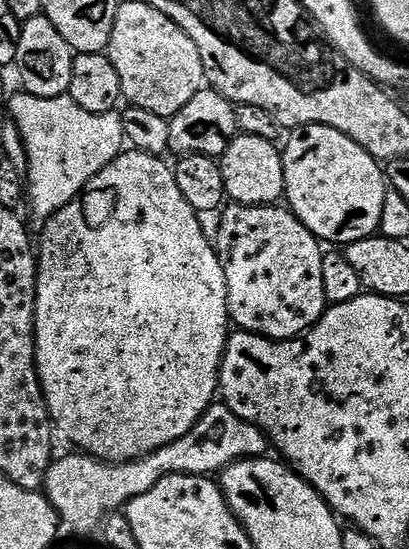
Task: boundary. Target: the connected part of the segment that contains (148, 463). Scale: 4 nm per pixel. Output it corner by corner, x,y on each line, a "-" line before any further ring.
215,402
198,419
196,426
192,430
188,430
188,434
184,434
184,438
178,438
176,442
142,457
141,460
129,460
123,464
108,464
85,454
59,455
46,471
44,495
50,499
50,505
56,510
59,521
65,527
67,524
74,532
96,531
97,533
103,527
103,521
110,513
117,513
119,510
125,509
126,504
132,502
132,498
140,498
140,494
148,494
148,490
152,490
152,486
156,486
156,482
160,482
160,478
172,474
214,478
236,462
265,457
267,455
266,448
268,452
266,435
256,425
252,422
244,422
244,418
232,414
232,410
227,404

